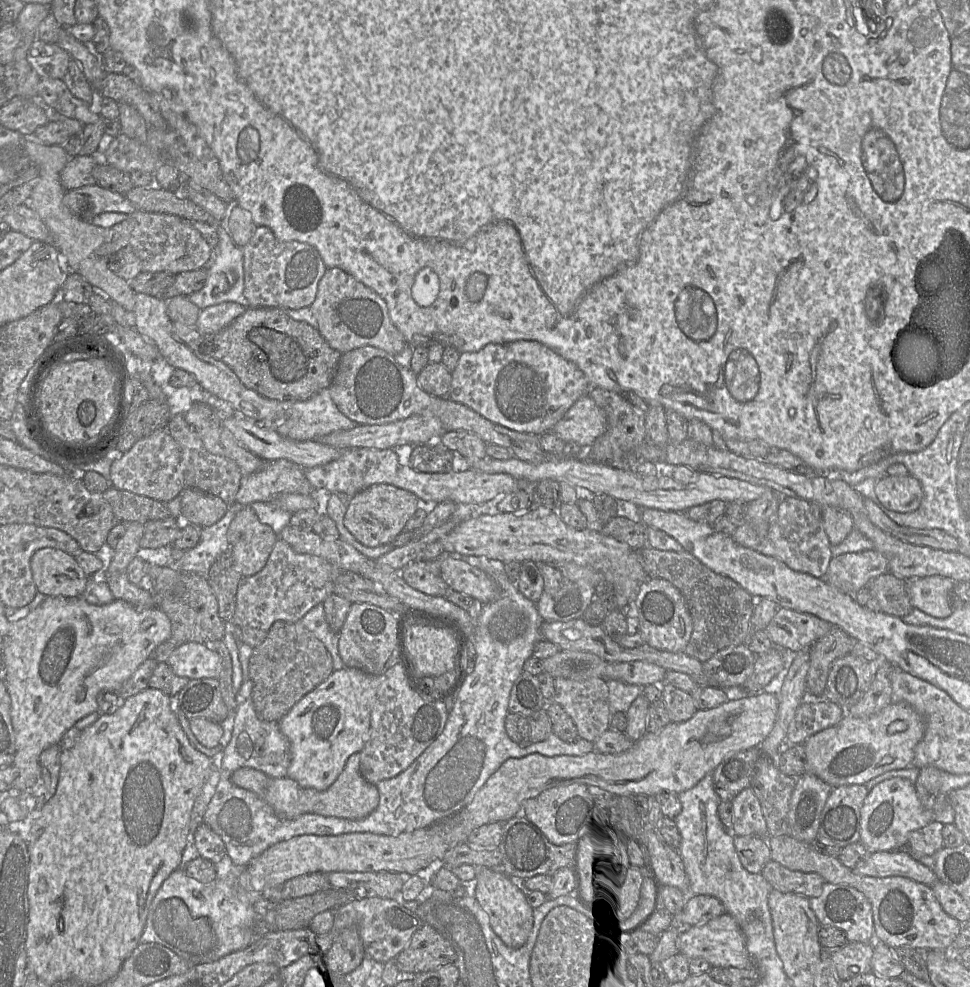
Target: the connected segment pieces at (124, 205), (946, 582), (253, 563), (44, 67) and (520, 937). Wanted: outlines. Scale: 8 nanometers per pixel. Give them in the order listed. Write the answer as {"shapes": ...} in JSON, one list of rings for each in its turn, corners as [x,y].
{"shapes":[[[[97,184],[66,191],[63,203],[75,216],[87,222],[105,212],[130,215],[137,211],[125,195],[107,190]]],[[[942,576],[917,578],[907,581],[913,609],[935,618],[946,618],[953,612],[950,594],[954,582]]],[[[247,505],[230,523],[227,539],[236,570],[242,577],[248,577],[264,568],[278,536]]],[[[35,39],[27,60],[40,78],[63,79],[72,57],[56,43]]],[[[478,868],[475,880],[472,883],[463,883],[470,886],[470,894],[475,897],[480,907],[489,917],[490,926],[496,935],[509,947],[520,948],[523,946],[533,927],[533,908],[526,900],[526,891],[520,882],[511,879],[499,869]]]]}

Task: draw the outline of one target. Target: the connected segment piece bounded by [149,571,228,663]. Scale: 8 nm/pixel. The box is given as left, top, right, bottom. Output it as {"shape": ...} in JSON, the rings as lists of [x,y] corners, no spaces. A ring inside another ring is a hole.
{"shape":[[[181,571],[177,583],[172,590],[154,594],[155,604],[169,618],[171,623],[170,638],[157,646],[149,658],[157,662],[165,662],[171,652],[186,642],[213,643],[221,640],[228,630],[228,624],[224,623],[218,615],[218,603],[216,596],[210,588],[206,578],[195,572]]]}

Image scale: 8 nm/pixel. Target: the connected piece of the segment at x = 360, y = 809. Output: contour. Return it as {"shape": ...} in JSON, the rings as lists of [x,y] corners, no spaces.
{"shape":[[[360,752],[352,754],[336,781],[326,790],[318,791],[300,786],[290,778],[271,778],[265,773],[242,767],[231,774],[231,781],[238,787],[249,790],[265,802],[282,819],[293,819],[302,814],[312,813],[346,819],[362,819],[371,814],[379,804],[377,786],[367,782],[360,772]]]}

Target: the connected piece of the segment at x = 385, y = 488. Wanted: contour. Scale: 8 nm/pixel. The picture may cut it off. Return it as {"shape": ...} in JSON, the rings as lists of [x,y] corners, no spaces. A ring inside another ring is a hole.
{"shape":[[[374,484],[350,498],[344,525],[364,546],[378,547],[392,543],[420,507],[420,500],[411,492],[390,484]]]}

